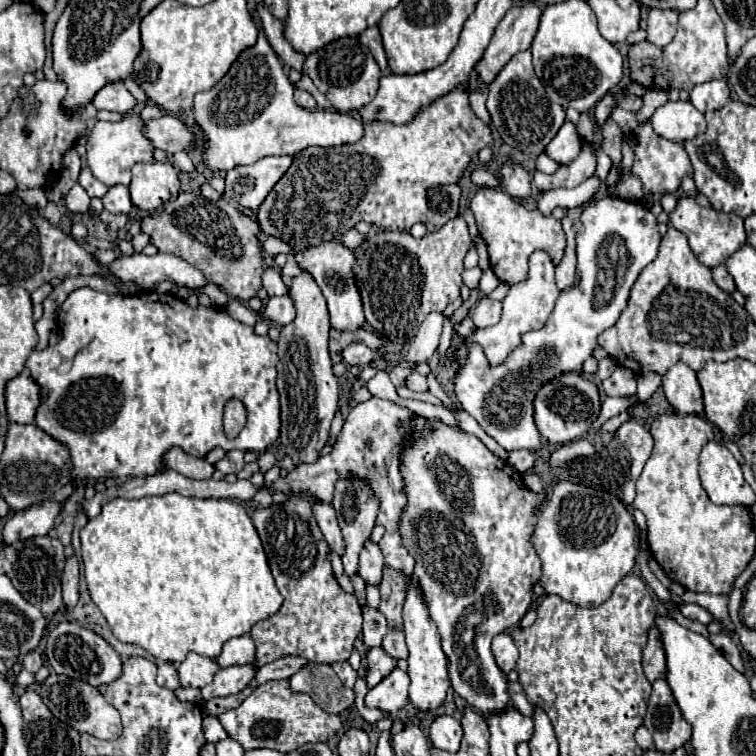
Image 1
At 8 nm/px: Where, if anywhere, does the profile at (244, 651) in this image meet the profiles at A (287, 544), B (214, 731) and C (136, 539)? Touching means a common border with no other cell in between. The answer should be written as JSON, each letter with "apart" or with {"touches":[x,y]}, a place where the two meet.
{"A":{"touches":[255,646]},"B":"apart","C":{"touches":[228,640]}}

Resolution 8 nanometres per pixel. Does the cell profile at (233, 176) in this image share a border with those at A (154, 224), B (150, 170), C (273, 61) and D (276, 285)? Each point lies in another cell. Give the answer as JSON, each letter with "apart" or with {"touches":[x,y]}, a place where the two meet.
{"A":{"touches":[233,203]},"B":"apart","C":{"touches":[258,160]},"D":"apart"}

